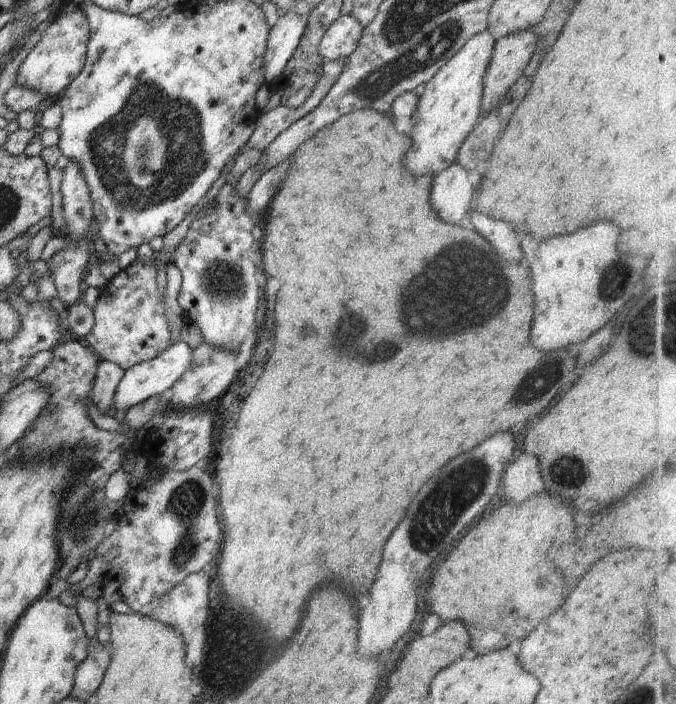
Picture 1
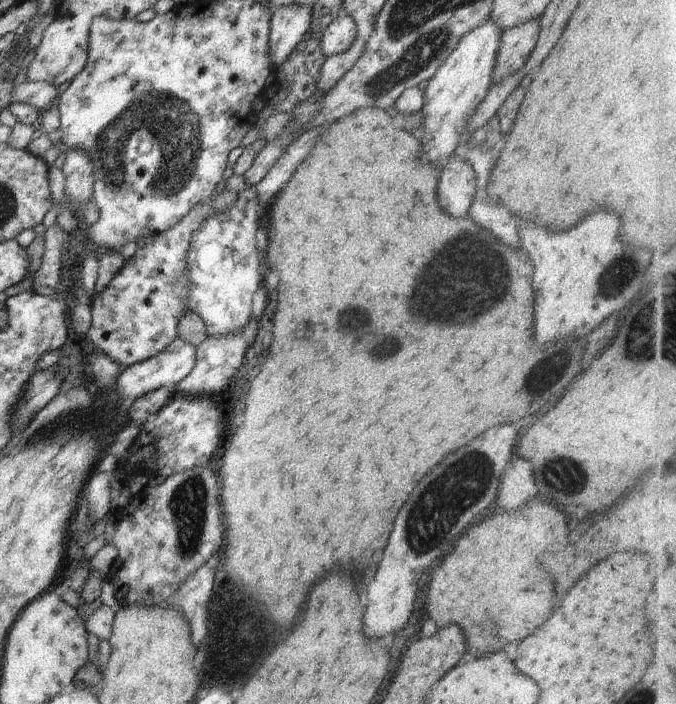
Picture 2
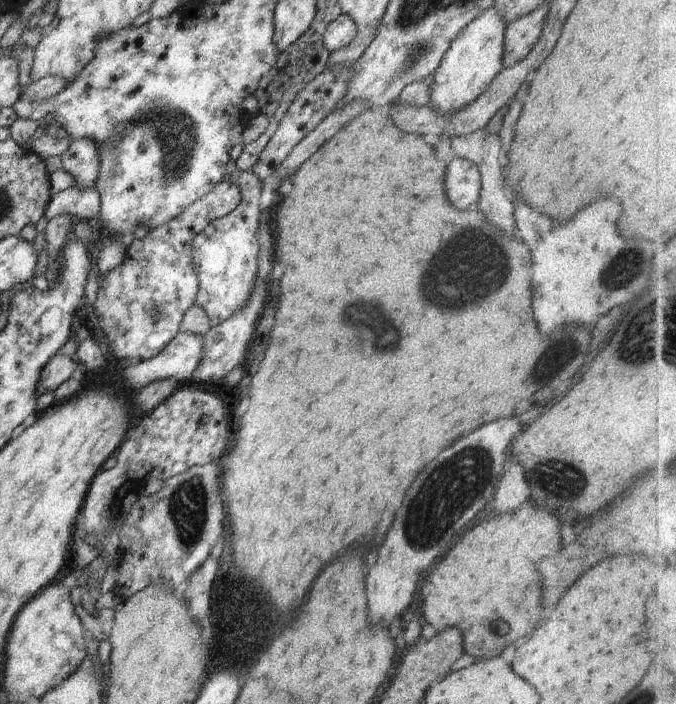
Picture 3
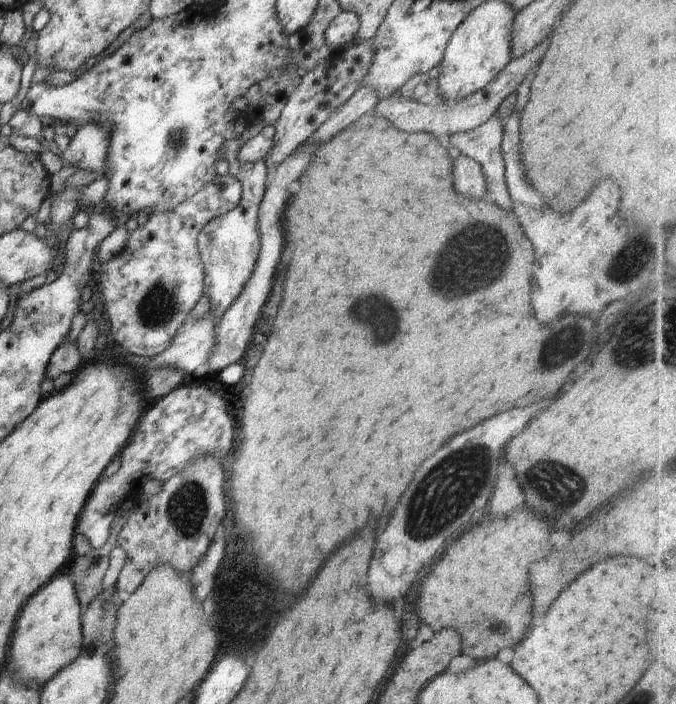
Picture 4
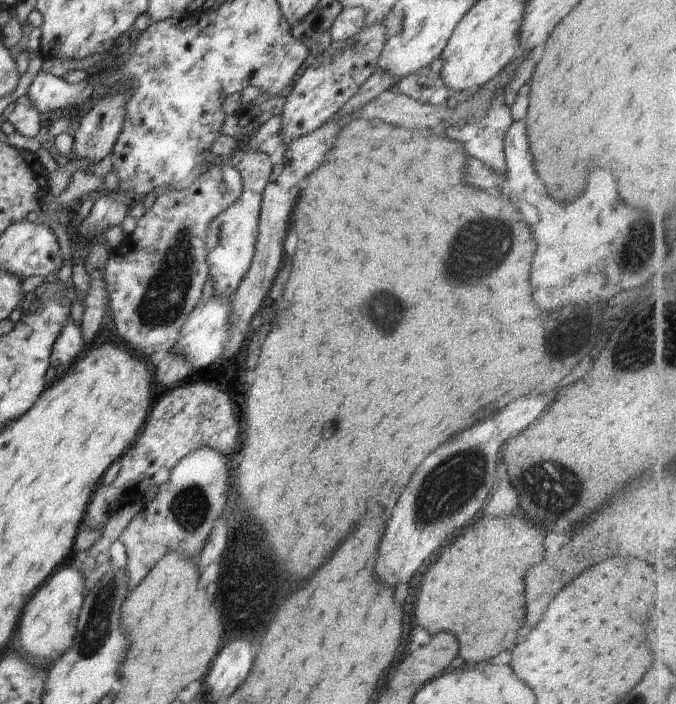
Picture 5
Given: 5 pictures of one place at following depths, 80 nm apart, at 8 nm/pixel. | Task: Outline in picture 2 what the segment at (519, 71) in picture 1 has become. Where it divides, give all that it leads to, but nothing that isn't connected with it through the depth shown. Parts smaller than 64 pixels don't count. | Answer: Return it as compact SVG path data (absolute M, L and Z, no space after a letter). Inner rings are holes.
M532 19L501 34L491 84L497 85L504 78L520 71L526 64L539 37L539 20Z

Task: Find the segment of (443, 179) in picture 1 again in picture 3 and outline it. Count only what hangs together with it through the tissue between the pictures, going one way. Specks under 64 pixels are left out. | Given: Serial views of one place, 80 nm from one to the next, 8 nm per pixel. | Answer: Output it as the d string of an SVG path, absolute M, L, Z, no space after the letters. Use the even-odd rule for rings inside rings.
M449 155L449 160L444 168L448 168L446 172L446 194L448 194L448 202L458 208L458 210L468 210L472 204L478 202L481 189L481 176L477 166L469 160Z

